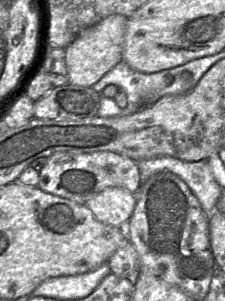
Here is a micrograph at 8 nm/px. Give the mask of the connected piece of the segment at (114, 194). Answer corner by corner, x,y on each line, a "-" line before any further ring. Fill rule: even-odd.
109,187
89,199
85,206
105,224
125,227
137,204
136,194
120,187

